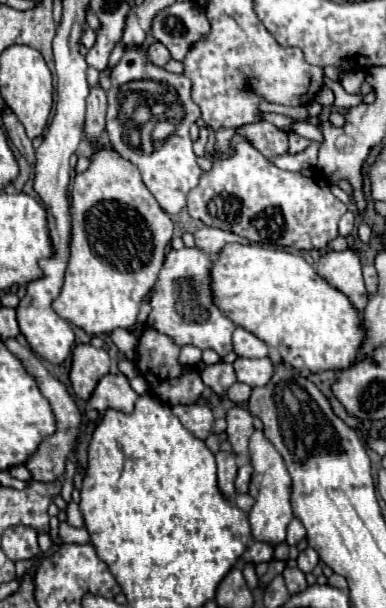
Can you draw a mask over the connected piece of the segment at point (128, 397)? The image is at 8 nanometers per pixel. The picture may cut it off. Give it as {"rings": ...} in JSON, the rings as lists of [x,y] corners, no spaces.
{"rings":[[[104,374],[88,400],[88,408],[96,408],[98,412],[114,408],[128,414],[134,410],[136,400],[138,394],[130,388],[130,380],[124,374]]]}

